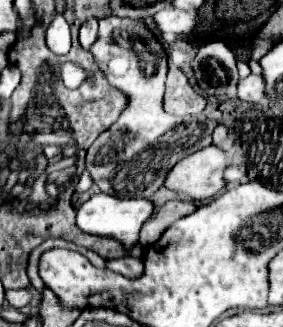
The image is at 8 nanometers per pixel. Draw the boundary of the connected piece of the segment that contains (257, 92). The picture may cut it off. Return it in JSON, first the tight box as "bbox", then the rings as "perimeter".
{"bbox":[238,74,266,102],"perimeter":[[[250,74],[248,78],[240,80],[238,84],[238,98],[244,100],[244,102],[260,102],[262,98],[266,96],[266,82],[262,76],[256,76],[256,74]]]}

